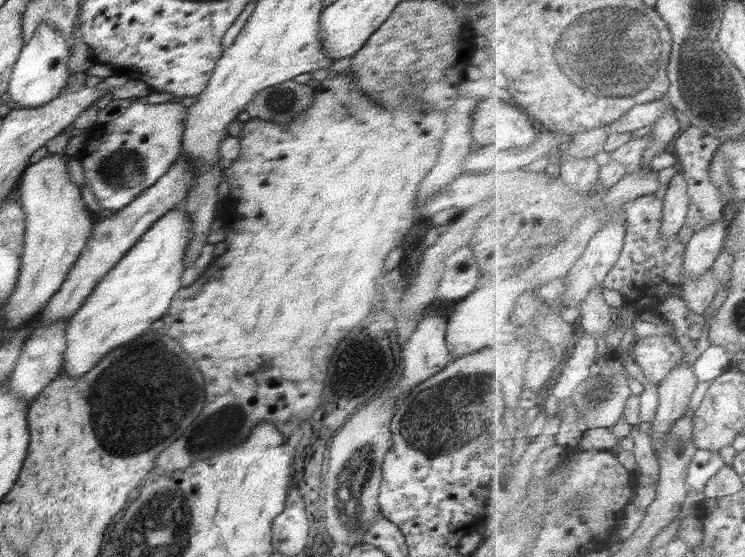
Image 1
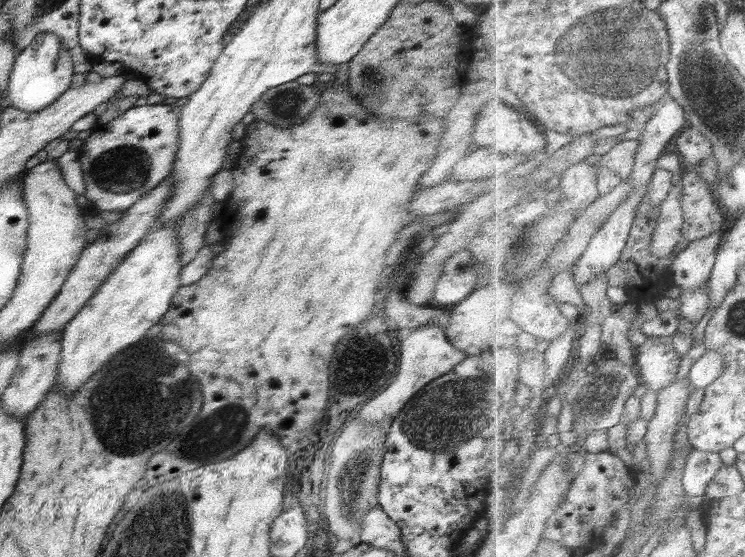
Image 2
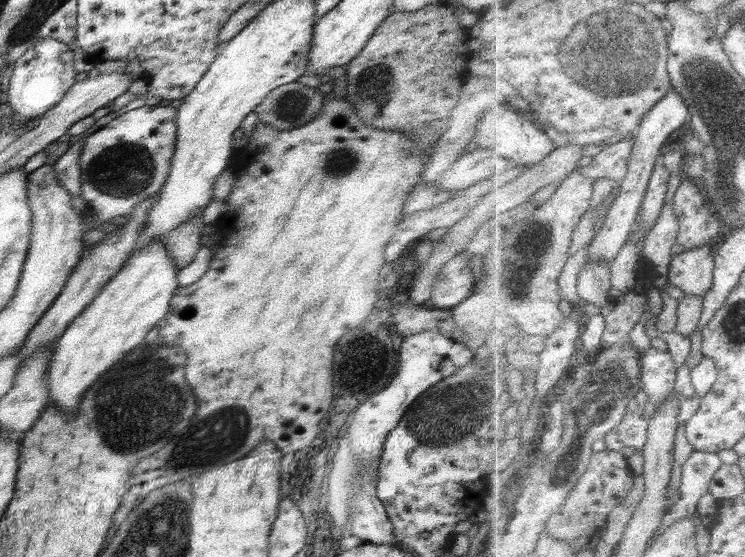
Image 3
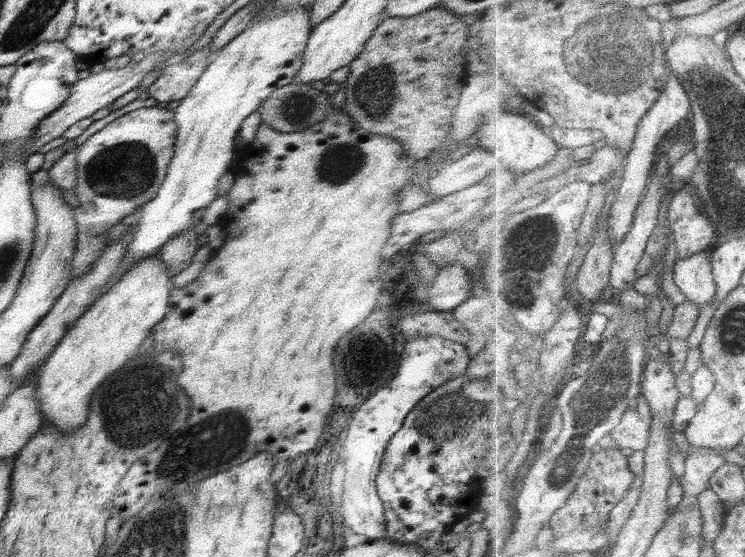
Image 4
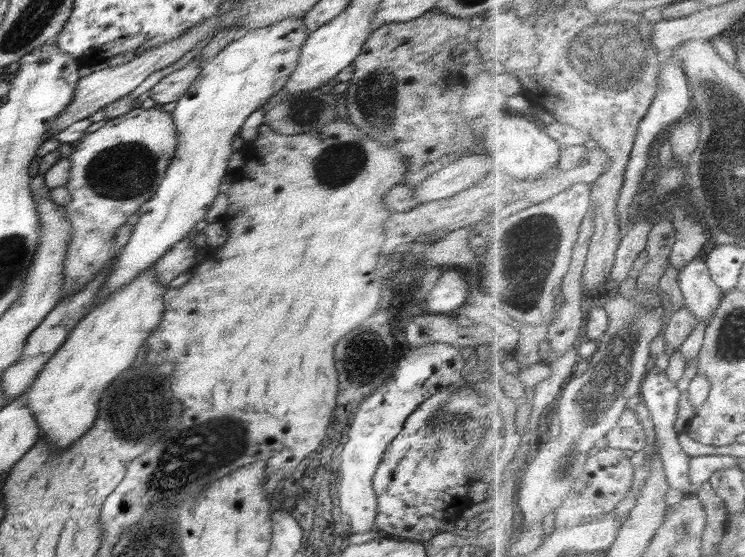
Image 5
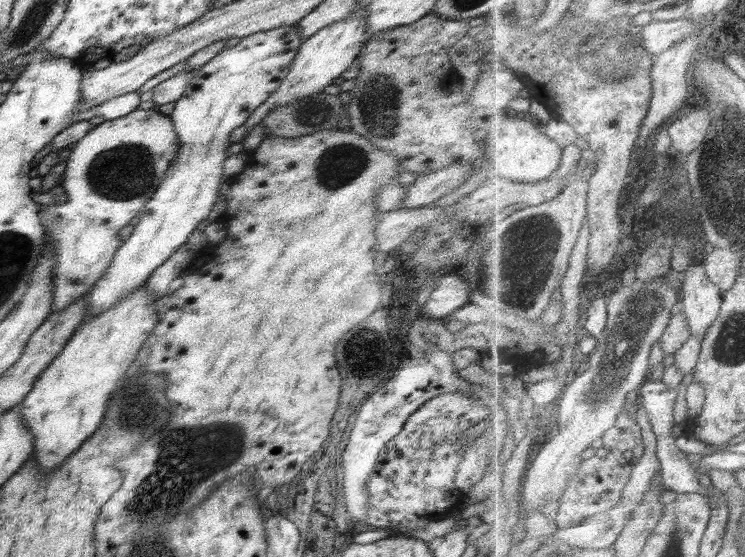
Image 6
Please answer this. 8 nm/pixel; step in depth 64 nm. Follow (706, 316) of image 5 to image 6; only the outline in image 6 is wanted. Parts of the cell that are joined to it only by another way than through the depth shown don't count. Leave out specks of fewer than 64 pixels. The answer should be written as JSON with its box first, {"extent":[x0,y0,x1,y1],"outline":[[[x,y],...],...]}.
{"extent":[680,259,724,339],"outline":[[[702,259],[682,273],[680,285],[683,290],[681,308],[690,318],[693,336],[705,339],[708,330],[720,318],[724,291],[710,278]]]}

